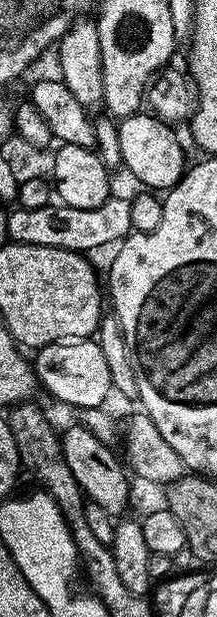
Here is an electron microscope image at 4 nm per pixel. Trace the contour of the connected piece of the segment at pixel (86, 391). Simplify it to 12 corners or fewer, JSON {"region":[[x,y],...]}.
{"region":[[97,339],[37,349],[42,384],[77,410],[102,408],[112,374]]}

